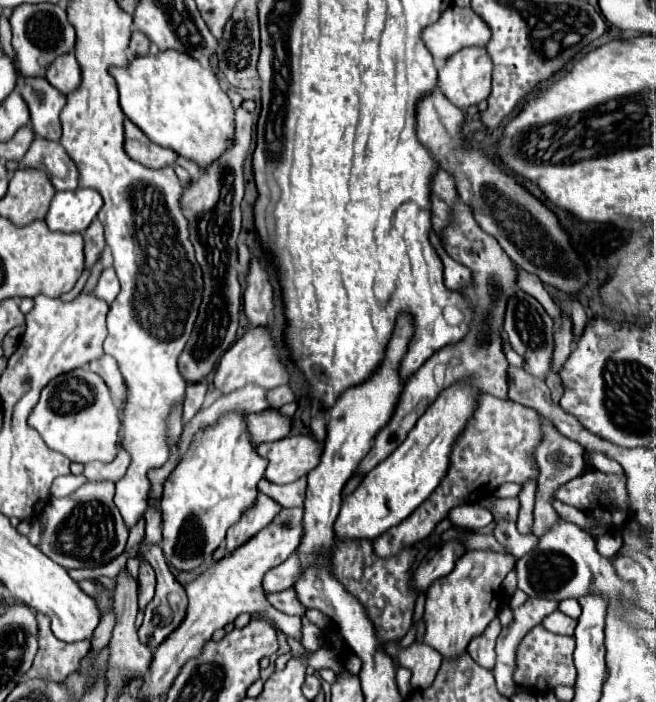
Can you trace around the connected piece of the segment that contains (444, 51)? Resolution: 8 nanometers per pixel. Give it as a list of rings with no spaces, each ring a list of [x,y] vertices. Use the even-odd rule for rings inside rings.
[[[451,5],[443,11],[441,21],[423,31],[427,49],[435,59],[449,59],[453,53],[465,47],[485,47],[489,43],[491,31],[485,21],[473,13],[473,9],[463,9]]]

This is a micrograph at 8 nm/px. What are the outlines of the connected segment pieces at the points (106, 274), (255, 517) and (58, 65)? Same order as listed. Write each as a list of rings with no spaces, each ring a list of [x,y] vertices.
[[[109,267],[99,277],[99,283],[95,287],[95,297],[103,299],[103,301],[113,301],[117,297],[117,293],[119,293],[119,281],[117,281],[115,269]]]
[[[259,493],[257,501],[253,503],[253,509],[249,513],[245,513],[245,517],[241,517],[241,521],[237,521],[237,525],[229,527],[227,553],[231,553],[233,549],[237,549],[245,541],[249,541],[255,533],[259,533],[263,527],[267,527],[279,511],[281,511],[281,505],[277,505],[277,501]]]
[[[65,53],[61,57],[57,57],[57,61],[53,61],[53,65],[49,65],[45,79],[57,87],[63,95],[71,93],[73,89],[77,89],[77,85],[81,83],[81,69],[79,63],[75,59],[73,53]]]

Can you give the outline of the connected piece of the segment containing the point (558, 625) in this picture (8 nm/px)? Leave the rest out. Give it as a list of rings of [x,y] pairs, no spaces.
[[[553,611],[549,617],[545,617],[543,627],[557,635],[569,635],[569,617],[563,615],[561,611]]]

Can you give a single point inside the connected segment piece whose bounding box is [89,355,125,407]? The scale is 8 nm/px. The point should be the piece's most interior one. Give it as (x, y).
(106, 368)

